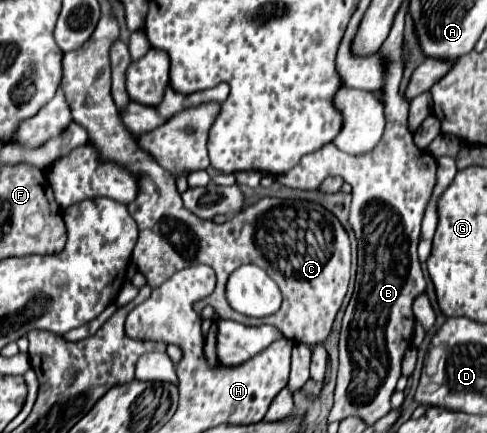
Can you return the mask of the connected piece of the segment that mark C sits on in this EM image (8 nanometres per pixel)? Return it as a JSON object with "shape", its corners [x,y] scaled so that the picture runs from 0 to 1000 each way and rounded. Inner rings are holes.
{"shape":[[[205,42],[193,79],[172,97],[172,106],[131,125],[123,199],[131,208],[131,222],[144,245],[152,282],[177,291],[185,328],[201,342],[205,360],[214,370],[255,379],[259,388],[267,388],[283,406],[283,425],[287,425],[283,457],[271,471],[263,471],[263,490],[271,494],[271,503],[279,508],[283,531],[287,531],[287,550],[279,559],[275,591],[271,591],[271,605],[283,614],[283,628],[300,642],[308,665],[324,665],[329,656],[337,656],[337,647],[345,647],[366,624],[398,614],[398,610],[423,610],[423,614],[439,619],[448,651],[444,651],[444,670],[427,688],[419,688],[398,704],[407,725],[423,707],[435,707],[448,734],[480,739],[501,753],[554,748],[554,753],[571,758],[579,767],[579,776],[600,785],[604,794],[608,790],[632,794],[632,799],[661,794],[678,771],[686,730],[702,702],[702,688],[710,684],[715,647],[719,647],[719,554],[715,554],[715,540],[710,540],[706,522],[698,517],[698,508],[649,467],[579,462],[579,457],[538,457],[526,471],[505,476],[497,490],[489,490],[485,499],[476,499],[460,517],[444,517],[435,508],[411,508],[407,499],[386,490],[374,476],[374,457],[361,443],[361,420],[353,416],[353,406],[345,406],[308,360],[300,360],[283,346],[279,319],[255,296],[246,268],[242,268],[242,249],[226,222],[226,139],[222,139],[226,102],[238,88],[242,88],[238,46],[234,42]],[[497,610],[522,610],[522,614],[538,619],[550,637],[559,637],[559,647],[567,647],[571,665],[579,670],[579,688],[583,688],[579,711],[567,725],[559,725],[542,739],[517,739],[517,734],[493,730],[489,721],[476,721],[476,711],[468,711],[468,697],[460,693],[460,656],[464,656],[468,637]]]}

